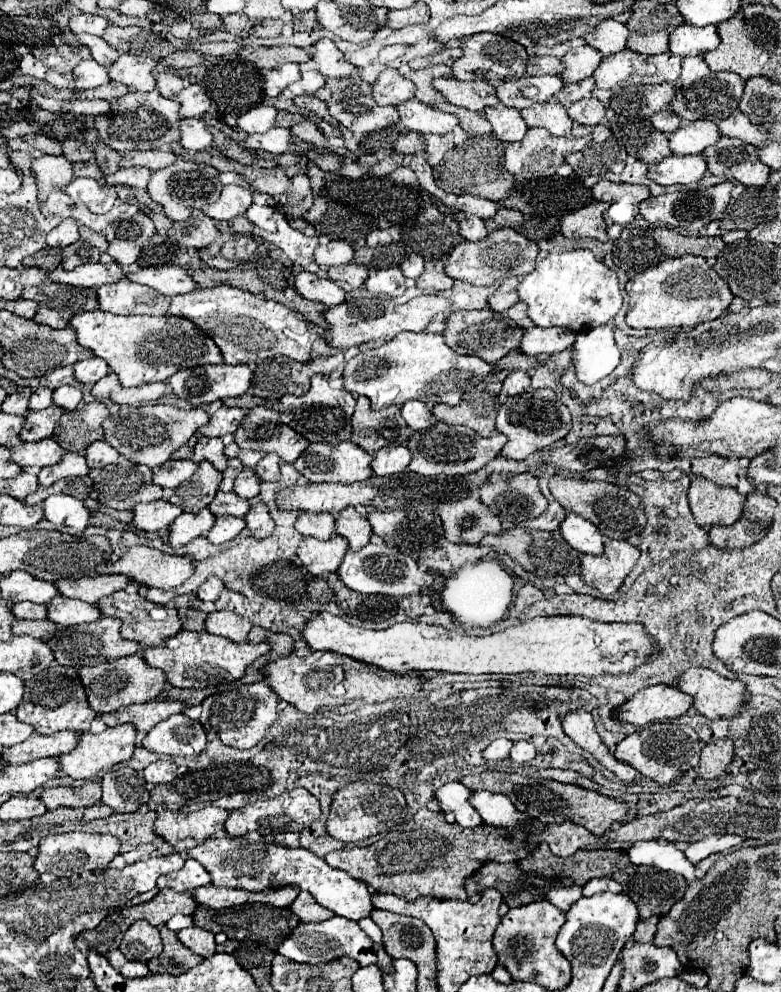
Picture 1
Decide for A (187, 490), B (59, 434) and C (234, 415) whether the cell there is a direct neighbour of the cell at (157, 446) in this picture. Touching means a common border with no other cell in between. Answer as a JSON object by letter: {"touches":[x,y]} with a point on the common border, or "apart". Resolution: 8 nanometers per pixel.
{"A":"apart","B":{"touches":[102,427]},"C":{"touches":[203,425]}}

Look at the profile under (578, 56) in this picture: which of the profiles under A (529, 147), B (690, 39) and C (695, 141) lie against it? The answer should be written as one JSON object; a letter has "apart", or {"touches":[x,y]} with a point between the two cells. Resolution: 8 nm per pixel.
{"A":"apart","B":"apart","C":"apart"}

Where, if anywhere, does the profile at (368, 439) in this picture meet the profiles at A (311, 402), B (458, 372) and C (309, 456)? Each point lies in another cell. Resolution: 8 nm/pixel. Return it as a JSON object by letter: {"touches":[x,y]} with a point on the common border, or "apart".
{"A":{"touches":[351,418]},"B":{"touches":[371,406]},"C":{"touches":[361,447]}}

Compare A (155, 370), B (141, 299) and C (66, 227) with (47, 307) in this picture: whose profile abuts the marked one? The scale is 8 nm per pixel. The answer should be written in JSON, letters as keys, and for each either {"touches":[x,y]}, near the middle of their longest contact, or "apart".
{"A":{"touches":[79,313]},"B":{"touches":[96,298]},"C":"apart"}

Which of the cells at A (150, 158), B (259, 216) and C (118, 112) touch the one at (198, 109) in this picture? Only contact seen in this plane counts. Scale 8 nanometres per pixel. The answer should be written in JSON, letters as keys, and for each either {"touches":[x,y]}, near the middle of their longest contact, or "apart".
{"A":"apart","B":"apart","C":{"touches":[178,108]}}

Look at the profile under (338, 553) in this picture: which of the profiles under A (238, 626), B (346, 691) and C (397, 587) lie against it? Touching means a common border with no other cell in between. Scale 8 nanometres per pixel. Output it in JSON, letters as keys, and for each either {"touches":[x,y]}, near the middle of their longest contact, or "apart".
{"A":"apart","B":"apart","C":{"touches":[341,560]}}

